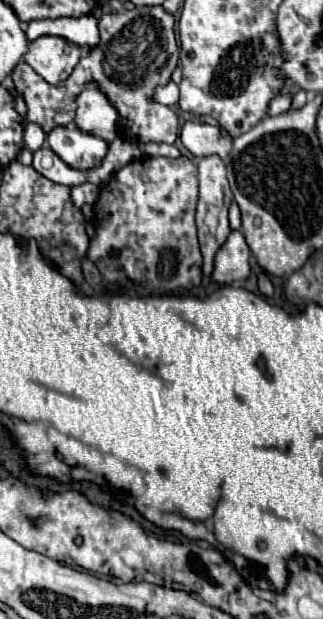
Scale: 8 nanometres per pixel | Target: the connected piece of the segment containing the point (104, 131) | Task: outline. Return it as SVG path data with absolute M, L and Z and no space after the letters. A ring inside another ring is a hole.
M87 83L77 95L77 127L113 141L119 131L117 109L97 83Z

